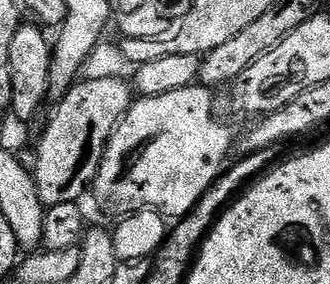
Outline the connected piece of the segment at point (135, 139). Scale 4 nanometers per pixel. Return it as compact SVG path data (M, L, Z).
M192 84L190 86L186 86L185 88L177 88L177 92L165 92L165 96L153 96L152 98L145 98L139 96L136 97L134 101L132 101L130 108L127 110L127 115L119 121L118 128L115 131L113 131L113 133L111 134L111 139L109 139L109 141L107 142L106 148L103 149L103 155L101 156L101 160L99 161L99 167L97 168L97 172L95 173L95 181L93 183L93 194L95 190L95 198L97 201L99 201L99 206L101 209L108 210L109 213L115 214L114 216L126 216L128 214L136 214L138 210L155 210L157 211L157 213L166 216L168 219L178 220L185 217L185 215L189 213L195 205L198 204L198 202L201 200L201 196L203 195L203 193L205 193L207 189L209 189L209 187L213 185L213 183L215 183L216 178L219 177L221 171L224 169L225 163L223 163L223 160L226 158L227 153L229 153L230 150L233 150L233 134L231 138L230 128L227 127L225 123L218 122L217 119L211 118L211 94L212 91L208 89L208 87L202 84Z

